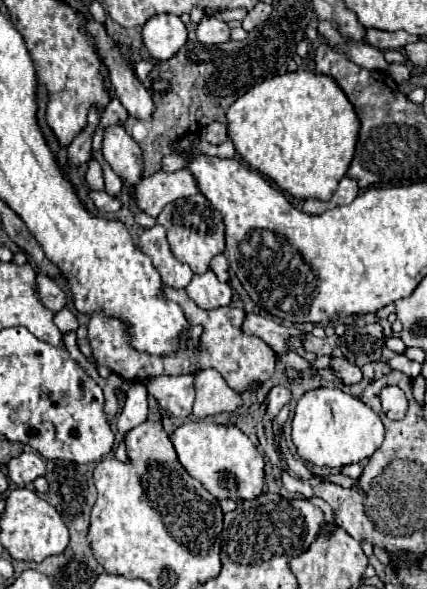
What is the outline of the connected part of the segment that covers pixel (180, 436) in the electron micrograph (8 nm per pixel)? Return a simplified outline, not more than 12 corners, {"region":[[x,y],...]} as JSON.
{"region":[[192,421],[170,439],[218,501],[266,493],[264,457],[238,427]]}

